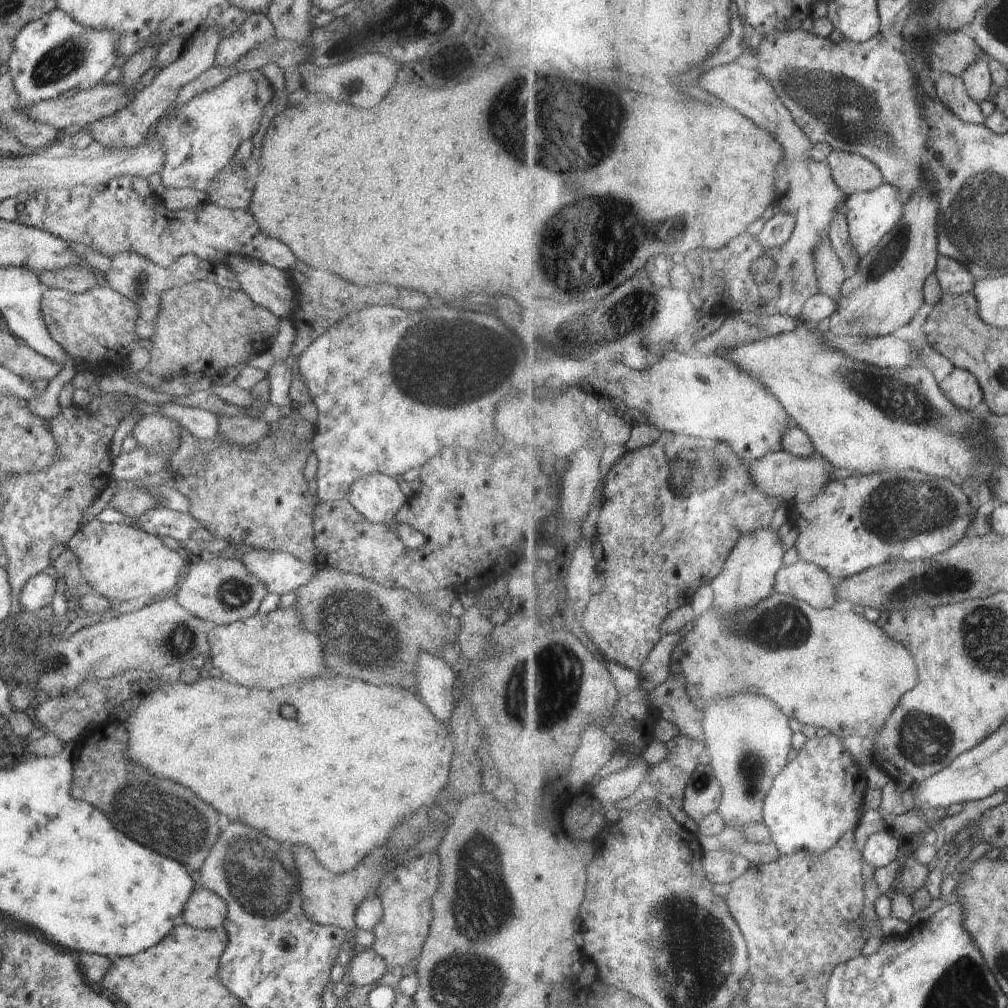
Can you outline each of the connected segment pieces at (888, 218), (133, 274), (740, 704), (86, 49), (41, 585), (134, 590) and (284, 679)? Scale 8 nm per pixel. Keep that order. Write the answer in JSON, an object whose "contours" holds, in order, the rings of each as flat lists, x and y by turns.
{"contours":[[[885,182,879,189,870,192,851,194,846,201,846,213,850,230,850,238,854,248,862,257,872,254,884,240,900,224,904,214,905,203,900,200,899,188]],[[122,252,122,254,114,256,111,260,112,268,105,275,101,275,100,279,104,285,109,286,112,290,116,290,122,296,126,296,128,300,132,300,138,306,136,334,144,339,152,338,152,334,154,334,158,312,160,312,160,296,166,290,180,288,180,286,186,286,186,284,200,281,217,284,228,290,241,290,234,272,228,270,226,265,220,264,216,266,215,264,210,264,210,262,206,262,194,256,194,254,182,255,180,258,176,258,176,262,170,268,156,266,156,264,150,262,150,260,146,260,146,258,142,258,139,254,129,252]],[[738,694,732,700,713,698,703,703,703,707,710,764,723,784,723,804,719,813,727,826,765,822,764,800,792,752,794,730,790,728,790,718,778,704,762,694]],[[60,9,48,12,46,16,29,22,20,30,14,40,14,50,8,58,8,73,14,88,24,102,35,103,54,99,73,88,82,90,92,88,102,82,102,78,114,68,118,55,118,36,108,30,90,30,76,24,72,18,66,16]],[[39,573,31,578,20,592,19,606,22,610,37,612,51,605,54,594,60,589,59,581,49,575]],[[96,517,84,529,78,529,69,541,68,547,79,560,81,576,96,593,111,601,155,601,158,596,169,596,175,592,179,584,179,574,184,565,183,559,169,549,159,536,148,534,139,528,133,528,128,522,102,523]],[[276,608,270,614,256,614,250,618,236,621,227,625,214,625,208,632,208,656,212,658,213,666,221,670,225,677,233,683,247,688,280,688,288,686,300,680,315,678,326,668,324,654,322,654,322,642,317,634,312,634,302,628,300,612,290,608]]]}

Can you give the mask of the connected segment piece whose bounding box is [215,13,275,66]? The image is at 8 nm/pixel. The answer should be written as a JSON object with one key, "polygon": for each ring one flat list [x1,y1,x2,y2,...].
{"polygon":[[251,14,232,36,220,41,215,53,215,65,232,66,256,45,267,45,274,39,274,26,266,14]]}

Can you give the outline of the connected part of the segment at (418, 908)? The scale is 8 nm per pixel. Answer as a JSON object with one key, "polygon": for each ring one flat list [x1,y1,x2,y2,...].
{"polygon":[[438,852,416,853,406,864,392,872,385,872,378,887,378,898,382,902,383,916,374,926,375,941,371,945,374,953,382,958,388,969,405,967,422,954,429,935,432,914,432,896,438,890,440,880,440,856]]}

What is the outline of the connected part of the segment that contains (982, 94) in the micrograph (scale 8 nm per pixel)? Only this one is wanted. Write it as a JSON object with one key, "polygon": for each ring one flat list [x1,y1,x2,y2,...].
{"polygon":[[985,53,980,60,976,60,967,72,963,74,968,92,976,102,984,102,991,99,992,86,994,86,994,78,991,70,990,57]]}

